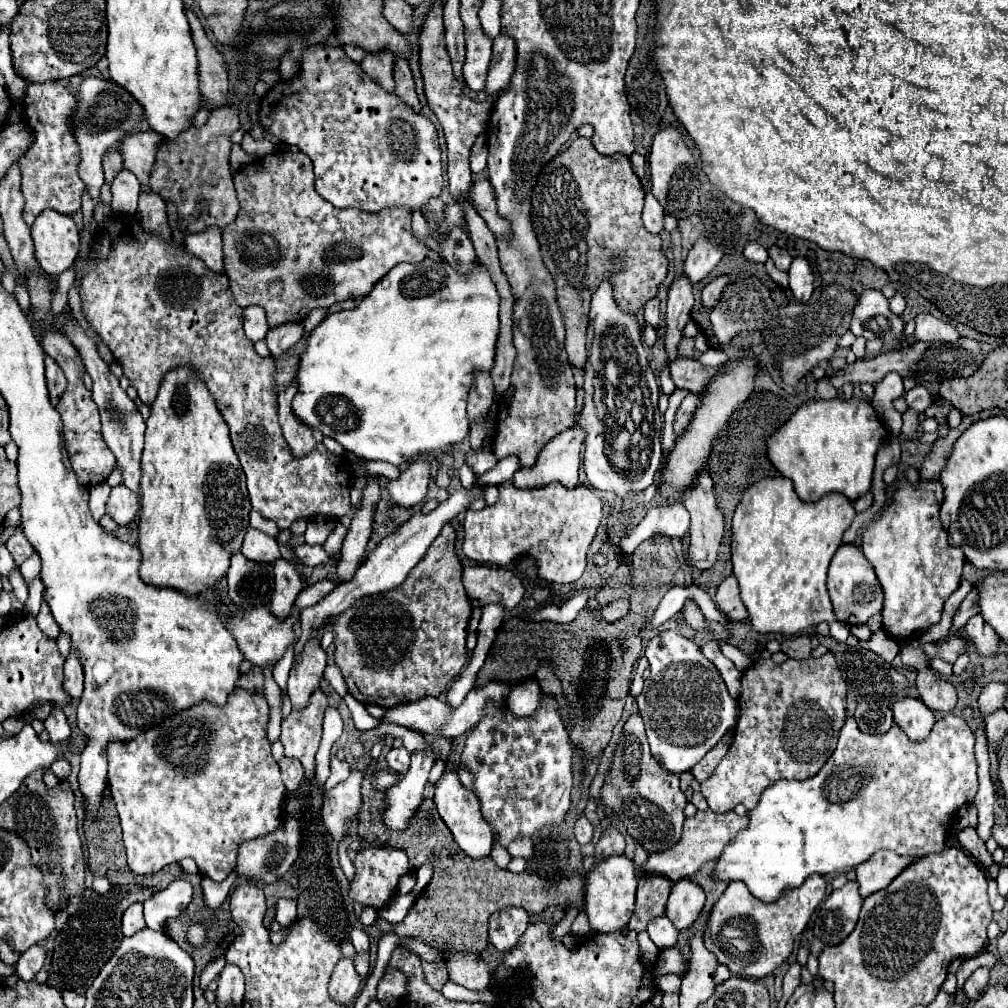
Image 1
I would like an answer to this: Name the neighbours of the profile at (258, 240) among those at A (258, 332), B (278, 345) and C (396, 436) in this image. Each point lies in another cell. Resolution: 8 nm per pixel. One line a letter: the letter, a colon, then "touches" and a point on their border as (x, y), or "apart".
A: touches (263, 309)
B: touches (286, 323)
C: touches (391, 269)

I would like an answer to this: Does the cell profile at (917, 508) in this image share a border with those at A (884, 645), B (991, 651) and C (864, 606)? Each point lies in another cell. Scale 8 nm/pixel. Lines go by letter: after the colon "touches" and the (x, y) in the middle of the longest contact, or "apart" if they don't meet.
A: touches (891, 636)
B: apart
C: touches (875, 575)

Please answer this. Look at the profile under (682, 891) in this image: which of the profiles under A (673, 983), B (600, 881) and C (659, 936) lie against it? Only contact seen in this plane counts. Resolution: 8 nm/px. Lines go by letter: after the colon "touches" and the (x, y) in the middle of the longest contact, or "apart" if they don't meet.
A: apart
B: apart
C: touches (671, 922)

